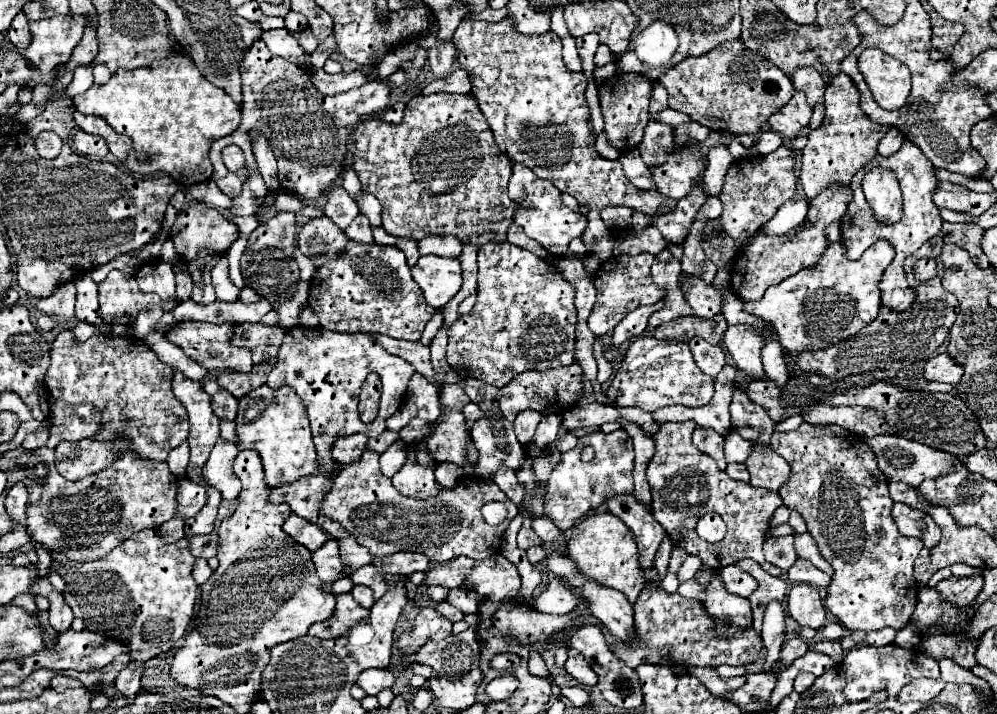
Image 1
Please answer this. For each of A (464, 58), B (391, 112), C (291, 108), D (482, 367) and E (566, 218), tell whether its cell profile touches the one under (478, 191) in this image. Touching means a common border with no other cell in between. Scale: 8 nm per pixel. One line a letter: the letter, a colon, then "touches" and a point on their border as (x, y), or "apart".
A: touches (490, 128)
B: touches (393, 123)
C: touches (355, 128)
D: touches (492, 243)
E: touches (510, 195)

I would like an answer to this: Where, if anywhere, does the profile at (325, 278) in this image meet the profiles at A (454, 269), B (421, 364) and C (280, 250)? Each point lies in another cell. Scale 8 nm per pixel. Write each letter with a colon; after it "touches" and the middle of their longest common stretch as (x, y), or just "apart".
A: touches (420, 290)
B: touches (395, 338)
C: touches (308, 293)

